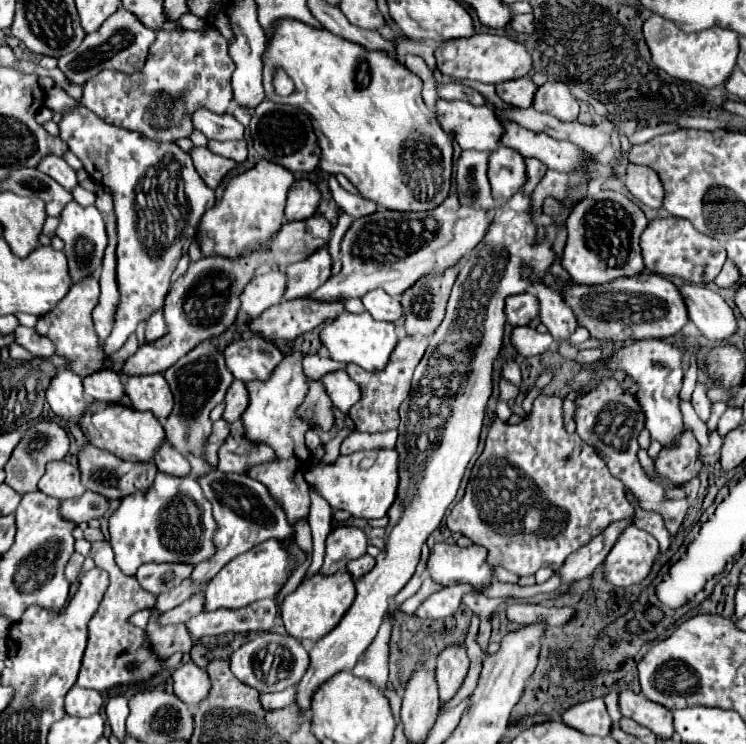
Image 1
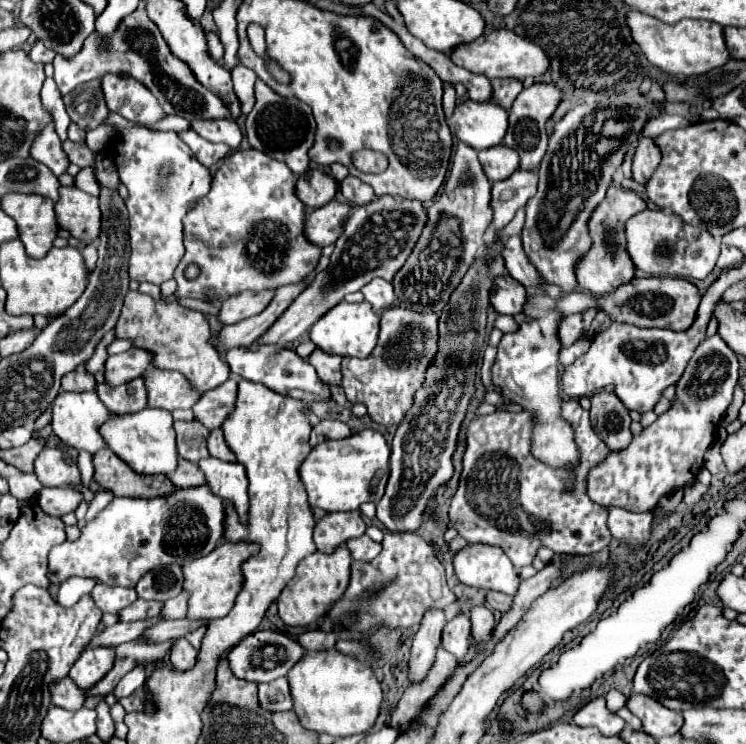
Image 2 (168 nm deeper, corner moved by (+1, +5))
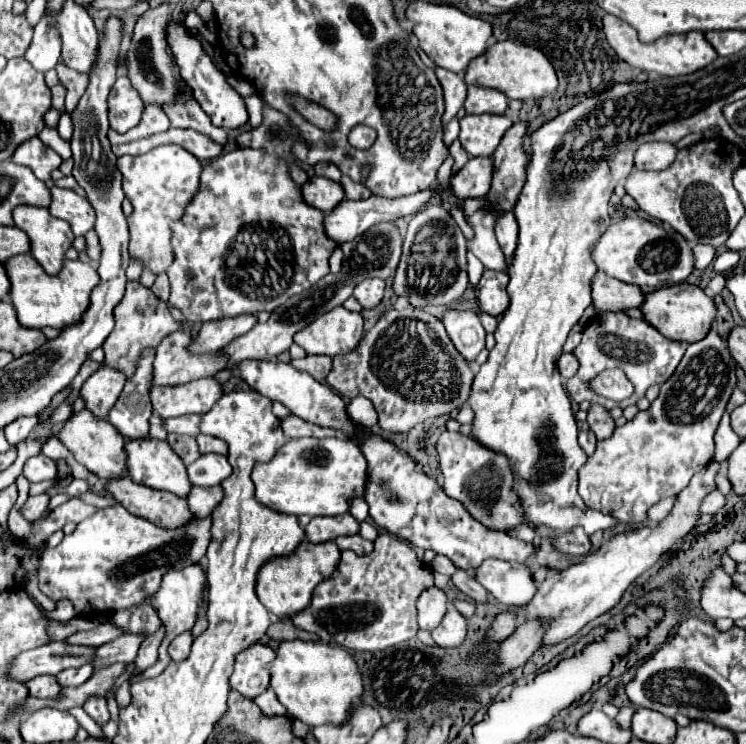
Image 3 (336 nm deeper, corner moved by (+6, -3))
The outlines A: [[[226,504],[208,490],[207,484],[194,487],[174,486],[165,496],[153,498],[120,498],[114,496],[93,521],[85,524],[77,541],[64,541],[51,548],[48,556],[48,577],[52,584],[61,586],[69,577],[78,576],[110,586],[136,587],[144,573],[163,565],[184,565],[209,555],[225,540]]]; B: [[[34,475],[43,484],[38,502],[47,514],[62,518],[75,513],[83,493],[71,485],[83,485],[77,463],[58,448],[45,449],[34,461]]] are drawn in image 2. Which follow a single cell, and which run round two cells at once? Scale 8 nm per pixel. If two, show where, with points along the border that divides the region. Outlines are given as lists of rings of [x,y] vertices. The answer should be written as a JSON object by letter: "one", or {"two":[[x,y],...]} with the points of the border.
{"A":"one","B":{"two":[[70,487],[45,486],[43,488]]}}

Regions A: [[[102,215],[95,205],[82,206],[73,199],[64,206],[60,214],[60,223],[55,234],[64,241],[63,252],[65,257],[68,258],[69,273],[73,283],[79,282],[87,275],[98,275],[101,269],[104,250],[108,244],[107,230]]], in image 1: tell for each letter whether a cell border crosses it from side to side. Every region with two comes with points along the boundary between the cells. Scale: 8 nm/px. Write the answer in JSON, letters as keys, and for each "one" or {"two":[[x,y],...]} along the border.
{"A":"one"}

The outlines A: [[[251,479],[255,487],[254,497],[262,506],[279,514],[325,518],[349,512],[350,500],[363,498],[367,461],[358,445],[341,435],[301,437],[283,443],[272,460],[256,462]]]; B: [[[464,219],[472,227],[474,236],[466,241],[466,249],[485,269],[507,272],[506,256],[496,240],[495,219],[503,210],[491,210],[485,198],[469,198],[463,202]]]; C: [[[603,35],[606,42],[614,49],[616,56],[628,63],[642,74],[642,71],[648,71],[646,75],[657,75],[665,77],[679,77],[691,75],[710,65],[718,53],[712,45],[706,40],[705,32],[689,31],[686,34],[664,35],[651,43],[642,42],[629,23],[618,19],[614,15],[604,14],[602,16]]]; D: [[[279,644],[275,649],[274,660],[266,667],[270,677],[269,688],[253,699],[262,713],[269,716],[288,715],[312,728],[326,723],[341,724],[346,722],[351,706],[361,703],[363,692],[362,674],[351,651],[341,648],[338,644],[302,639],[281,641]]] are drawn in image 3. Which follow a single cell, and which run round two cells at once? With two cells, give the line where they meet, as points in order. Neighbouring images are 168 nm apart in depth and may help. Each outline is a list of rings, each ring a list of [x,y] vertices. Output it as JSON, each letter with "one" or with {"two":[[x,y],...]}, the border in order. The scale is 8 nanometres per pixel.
{"A":"one","B":"one","C":"one","D":{"two":[[269,688],[278,701],[288,714]]}}

